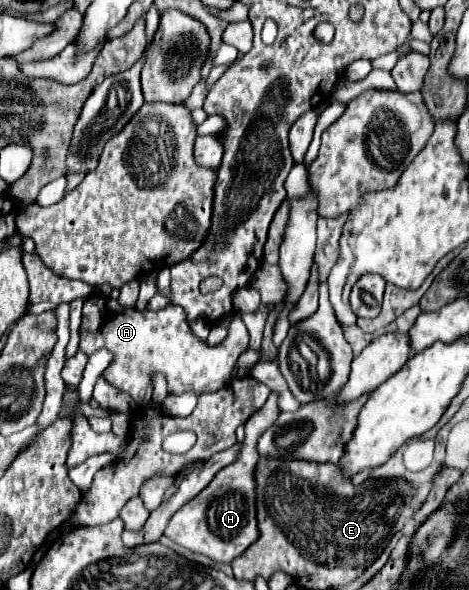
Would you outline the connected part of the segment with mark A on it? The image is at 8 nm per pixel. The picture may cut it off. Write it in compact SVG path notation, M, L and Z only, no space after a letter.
M93 293L85 297L83 321L81 321L79 349L85 355L93 355L99 349L107 349L113 355L111 367L103 371L107 381L117 381L117 387L127 391L139 405L145 405L153 393L153 375L163 373L171 395L183 395L195 391L197 395L207 391L219 391L231 383L231 371L237 357L247 349L249 331L235 313L229 335L215 347L209 347L203 339L191 333L185 311L179 305L167 305L159 311L125 309L111 303L109 297Z

